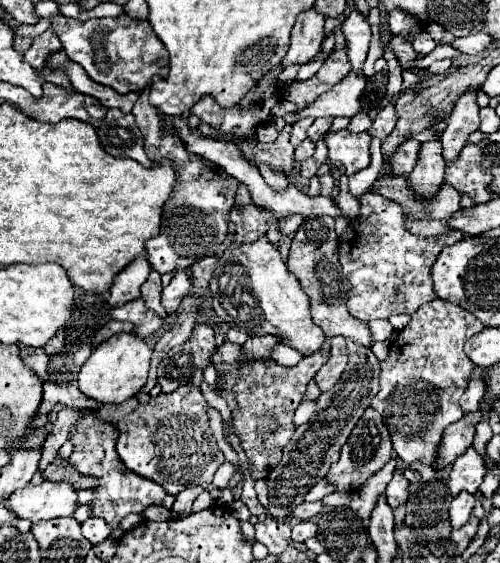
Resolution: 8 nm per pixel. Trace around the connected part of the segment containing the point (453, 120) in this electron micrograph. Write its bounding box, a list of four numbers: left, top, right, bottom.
[440,92,480,164]

